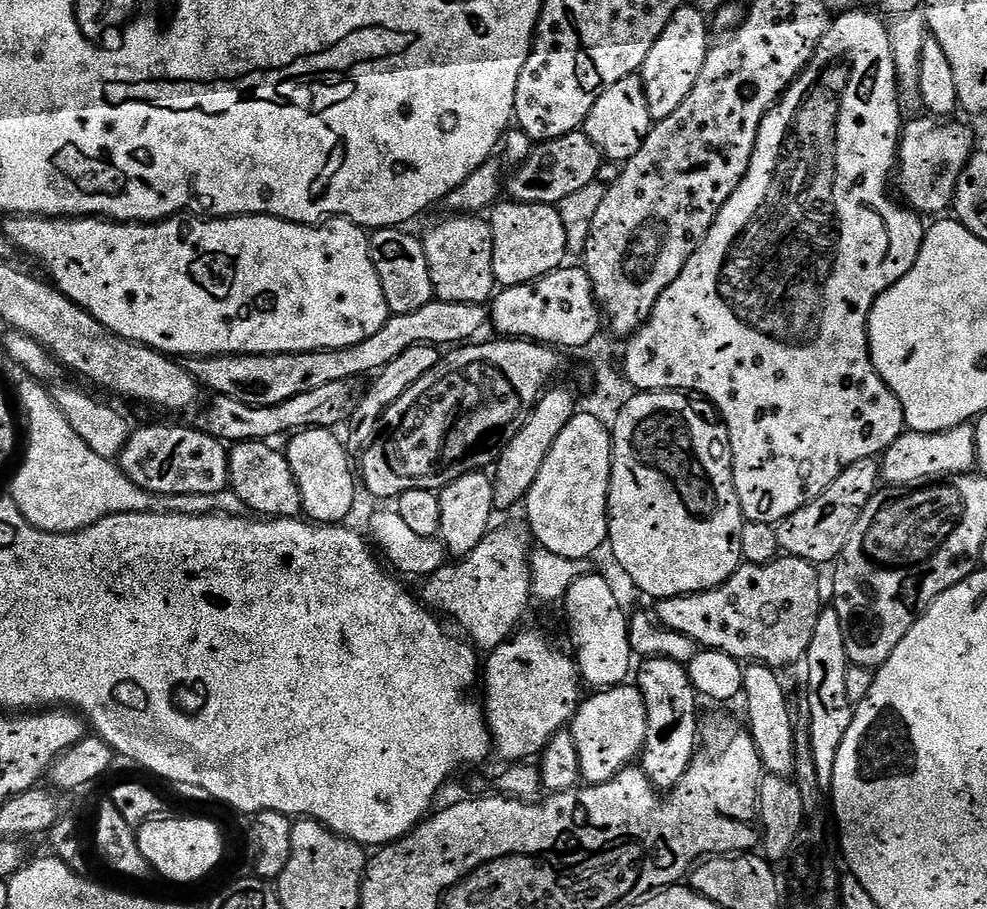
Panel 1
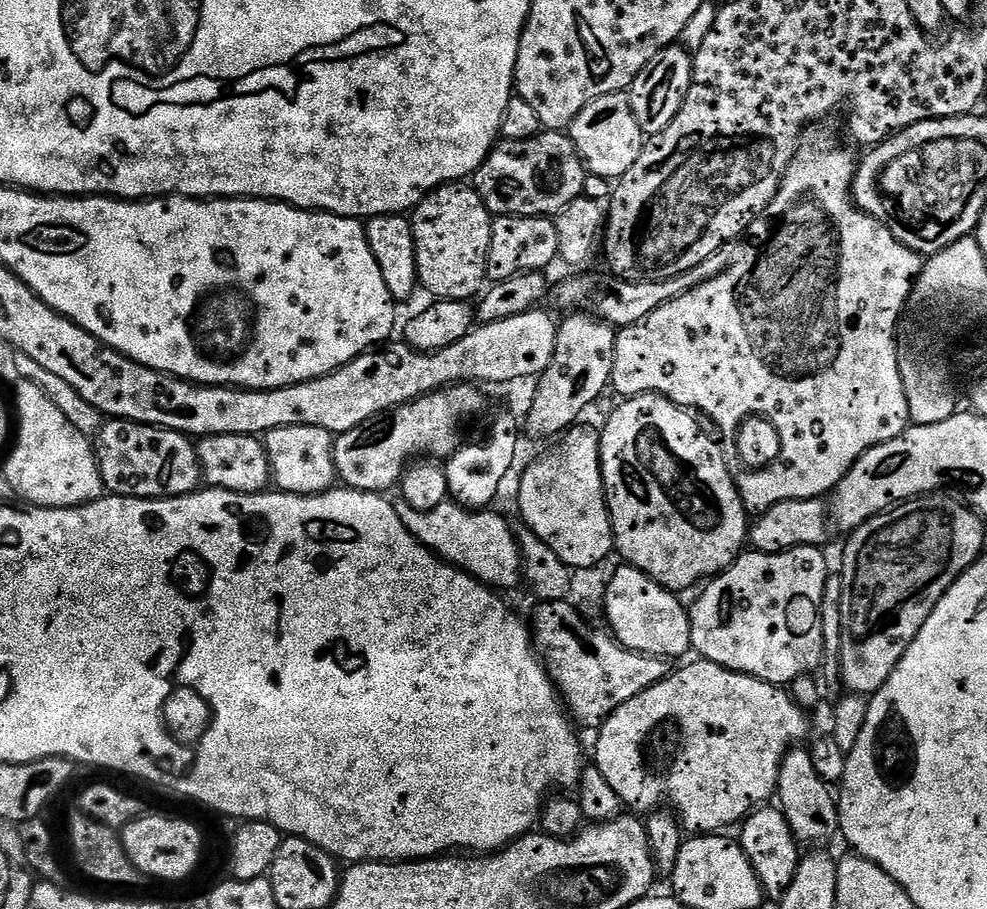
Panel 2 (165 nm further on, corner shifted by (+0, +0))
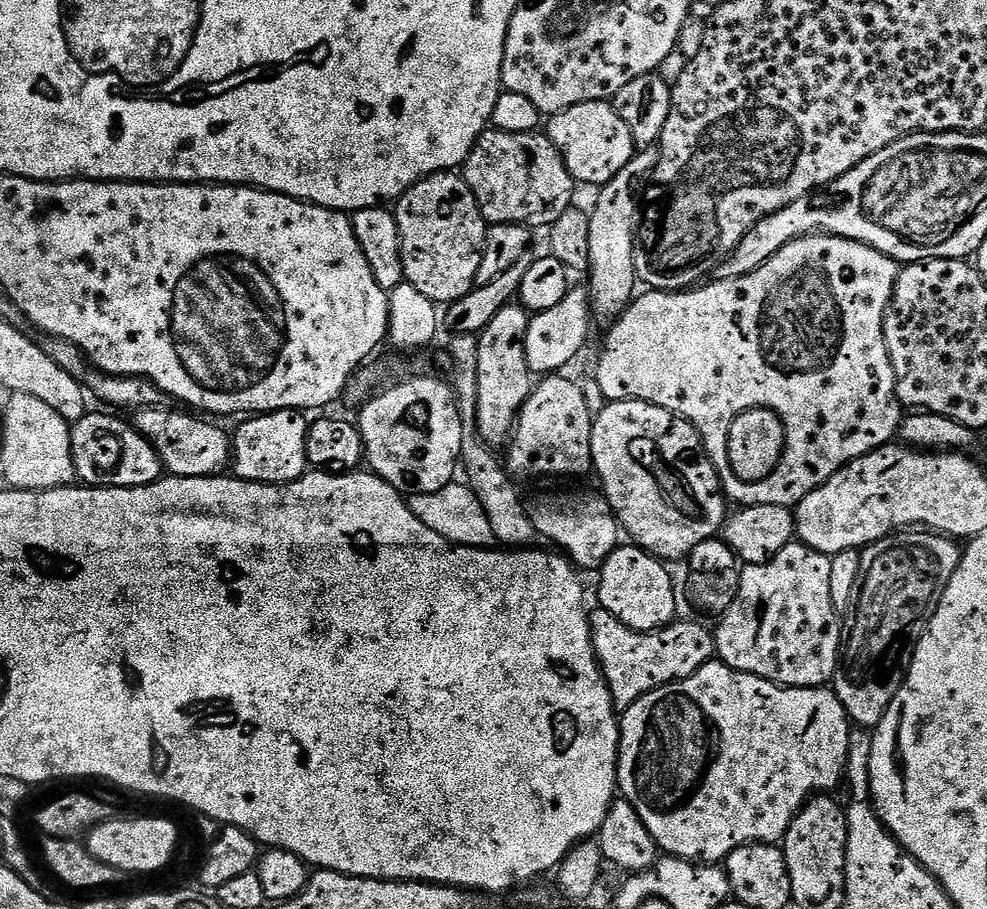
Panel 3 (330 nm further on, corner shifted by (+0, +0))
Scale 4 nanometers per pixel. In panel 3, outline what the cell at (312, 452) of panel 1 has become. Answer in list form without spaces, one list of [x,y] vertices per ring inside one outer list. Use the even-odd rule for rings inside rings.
[[[295,408],[253,415],[240,424],[232,437],[232,463],[230,472],[237,480],[255,484],[289,484],[302,478],[310,465],[306,442],[310,420],[303,411]]]

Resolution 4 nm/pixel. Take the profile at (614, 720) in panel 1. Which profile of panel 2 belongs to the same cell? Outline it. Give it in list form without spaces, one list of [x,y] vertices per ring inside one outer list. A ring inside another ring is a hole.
[[[696,658],[693,661],[693,664],[688,664],[685,668],[677,667],[671,676],[650,686],[642,694],[630,698],[630,702],[618,706],[618,710],[614,710],[614,714],[610,714],[608,721],[595,733],[596,756],[594,756],[594,763],[598,766],[598,770],[602,770],[606,782],[610,782],[610,786],[614,786],[614,794],[618,794],[621,805],[628,807],[629,804],[633,808],[629,808],[633,813],[647,814],[653,811],[659,805],[656,803],[665,796],[672,803],[671,811],[675,813],[687,831],[689,828],[689,833],[716,834],[721,830],[728,830],[731,824],[739,825],[749,812],[773,799],[784,755],[793,746],[799,745],[801,743],[799,740],[804,740],[808,736],[809,713],[797,705],[783,687],[768,684],[764,680],[748,676],[744,672],[731,672],[730,669],[718,666],[703,658]]]

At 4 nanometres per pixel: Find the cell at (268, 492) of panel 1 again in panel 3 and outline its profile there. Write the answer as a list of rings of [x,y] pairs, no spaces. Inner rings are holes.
[[[164,407],[135,409],[134,426],[150,442],[150,446],[154,446],[167,475],[202,478],[227,473],[232,463],[231,435],[227,431],[224,433],[218,425],[211,424],[211,422],[216,423],[211,419],[201,418],[188,410],[171,412]]]

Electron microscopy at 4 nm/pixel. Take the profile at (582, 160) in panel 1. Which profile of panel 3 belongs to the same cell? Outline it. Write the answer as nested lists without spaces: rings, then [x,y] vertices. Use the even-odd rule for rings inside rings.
[[[485,130],[464,160],[462,175],[489,225],[523,224],[532,230],[544,230],[574,204],[574,181],[564,156],[539,131],[510,134]]]

